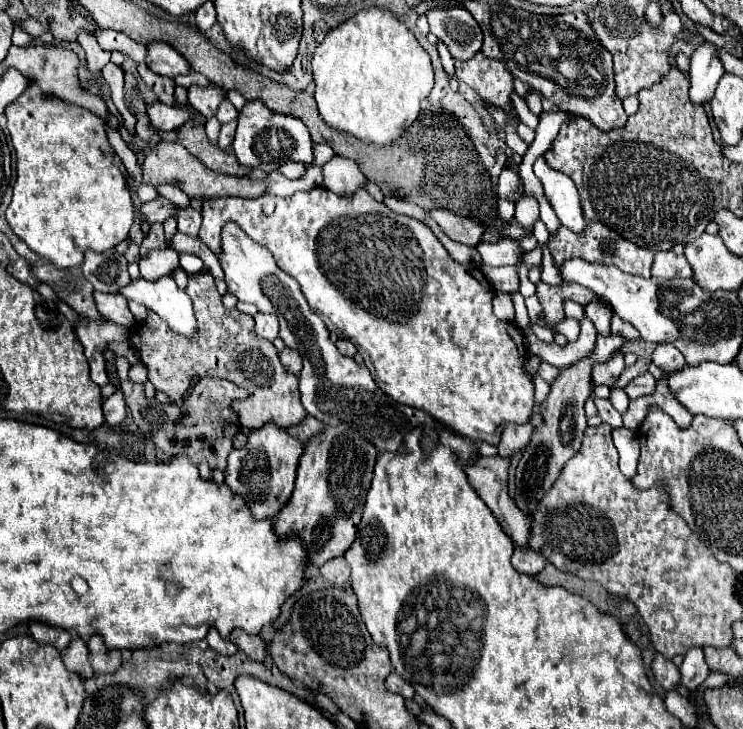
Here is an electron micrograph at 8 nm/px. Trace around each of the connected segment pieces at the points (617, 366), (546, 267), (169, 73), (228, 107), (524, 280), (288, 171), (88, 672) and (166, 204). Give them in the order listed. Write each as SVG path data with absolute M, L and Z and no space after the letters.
M612 355L604 363L596 363L592 367L592 383L594 385L608 385L612 387L614 379L624 371L624 357L622 355Z
M542 251L542 281L552 285L552 287L562 287L564 281L560 277L556 277L556 273L558 273L558 269L552 261L550 251Z
M166 43L148 45L148 47L150 47L150 61L146 63L154 73L174 79L178 75L188 75L192 71L190 63L180 53L170 49Z
M226 99L226 101L222 101L220 103L220 107L218 107L218 111L216 111L216 119L224 125L224 123L228 123L228 121L234 121L238 117L238 111L232 107L232 103Z
M526 267L520 269L520 293L522 293L522 295L534 295L534 293L536 293L536 285L530 283L530 279L528 279L528 269L526 269Z
M286 163L280 167L280 173L284 173L288 179L298 179L304 175L304 163Z
M78 637L74 639L64 657L62 657L66 669L70 673L78 673L82 679L92 679L94 677L94 671L92 671L92 665L90 665L90 659L88 659L88 649L86 649L86 643Z
M158 197L150 203L142 205L142 219L148 219L148 223L156 223L156 221L166 221L170 217L178 219L178 211L180 207L174 205L172 201L168 201L166 197Z

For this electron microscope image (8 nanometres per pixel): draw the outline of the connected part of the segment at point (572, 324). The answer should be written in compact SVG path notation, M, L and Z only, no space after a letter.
M564 319L562 325L558 325L556 329L558 329L558 333L566 335L568 341L576 341L578 335L580 335L580 323L574 321L574 319Z

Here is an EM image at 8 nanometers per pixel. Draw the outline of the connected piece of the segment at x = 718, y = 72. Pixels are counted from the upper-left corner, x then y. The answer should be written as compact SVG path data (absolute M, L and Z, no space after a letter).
M702 41L690 59L690 101L694 105L710 103L722 75L724 67L716 57L716 45Z

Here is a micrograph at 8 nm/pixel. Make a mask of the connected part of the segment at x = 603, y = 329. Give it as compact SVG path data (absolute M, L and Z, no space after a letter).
M594 297L594 299L584 307L584 311L586 311L586 317L594 323L598 335L608 337L608 335L610 335L610 319L612 319L612 309L610 309L610 305L606 305L606 301Z

